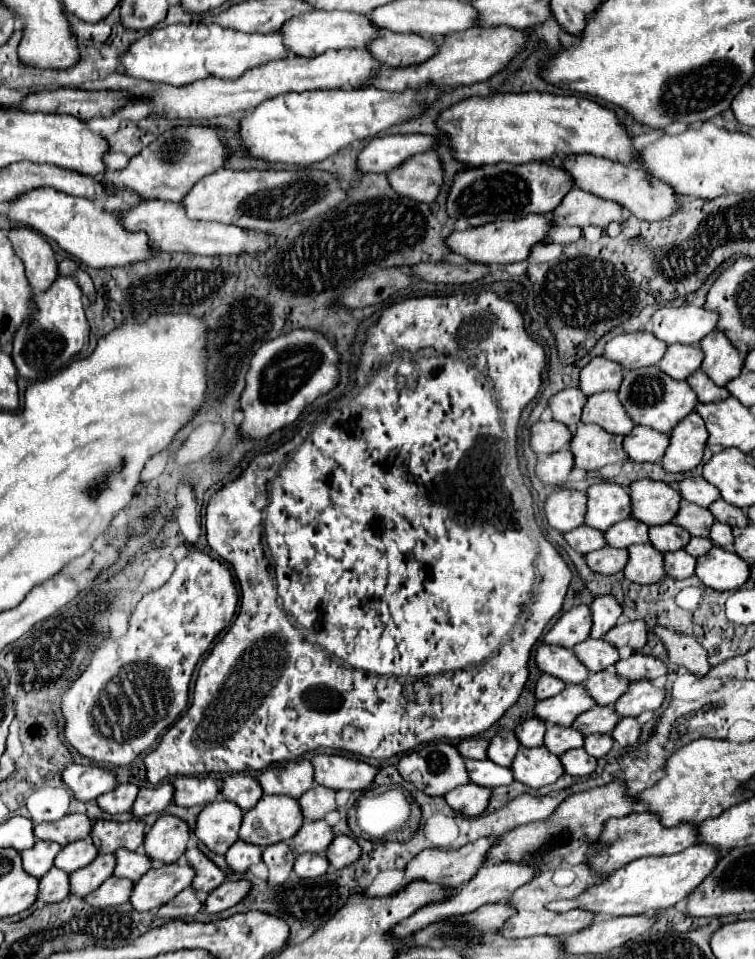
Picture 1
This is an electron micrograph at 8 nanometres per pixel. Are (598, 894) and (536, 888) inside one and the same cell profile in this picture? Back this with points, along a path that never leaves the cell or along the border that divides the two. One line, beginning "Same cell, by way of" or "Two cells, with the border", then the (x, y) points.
Two cells, with the border (548, 909), (546, 908), (547, 903), (556, 900), (574, 899), (589, 887), (602, 883), (605, 877)

